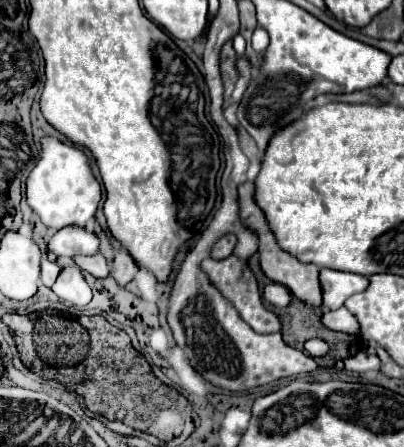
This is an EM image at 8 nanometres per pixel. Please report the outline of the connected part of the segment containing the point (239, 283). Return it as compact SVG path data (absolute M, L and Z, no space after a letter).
M231 255L231 257L227 257L227 259L223 259L223 261L205 259L205 261L201 263L201 267L203 267L203 271L209 275L209 279L221 289L221 293L227 295L227 299L235 305L235 309L239 311L239 315L241 315L257 333L271 333L271 331L279 331L279 329L281 329L279 317L263 307L257 279L255 279L253 271L249 269L247 261L239 259L237 255Z

